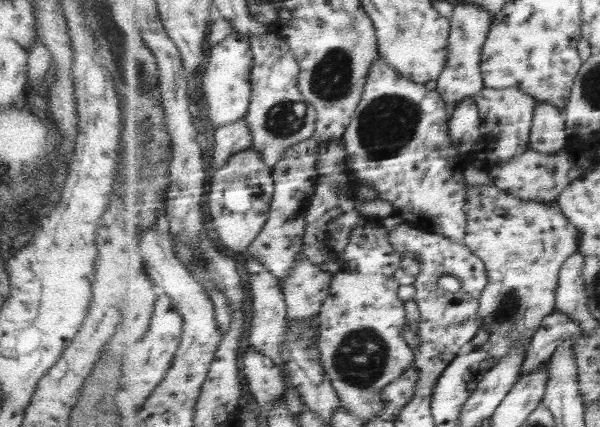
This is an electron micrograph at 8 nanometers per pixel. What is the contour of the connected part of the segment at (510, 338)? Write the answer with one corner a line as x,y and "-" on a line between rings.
494,183
470,186
471,204
469,205
470,226
462,242
480,255
487,263
490,282
480,298
480,321
482,327
492,331
489,341
494,344
490,353
496,357
496,365
514,349
514,347
531,347
532,340
542,327
544,319
549,317
559,304
559,286
562,269
566,261
580,252
579,226
559,204
545,204
541,200
524,200
510,194

